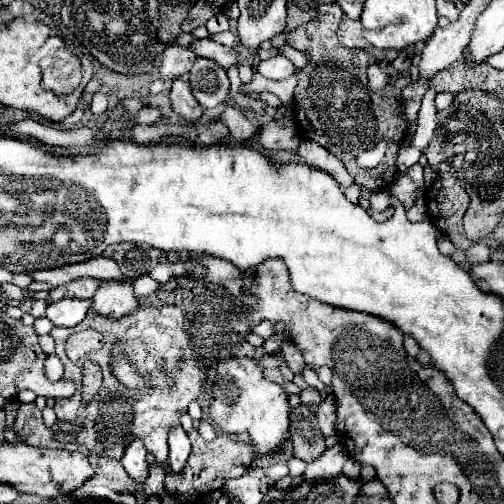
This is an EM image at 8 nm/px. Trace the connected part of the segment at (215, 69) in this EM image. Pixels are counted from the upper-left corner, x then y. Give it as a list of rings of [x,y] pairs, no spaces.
[[[197,57],[195,65],[189,71],[189,83],[193,97],[203,109],[215,109],[229,97],[227,71],[205,57]]]

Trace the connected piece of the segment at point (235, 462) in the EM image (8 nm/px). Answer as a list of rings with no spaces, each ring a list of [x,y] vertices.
[[[195,429],[189,433],[189,439],[193,445],[193,451],[185,465],[185,473],[167,475],[167,479],[165,479],[167,493],[171,493],[171,495],[183,493],[183,501],[197,499],[197,497],[201,497],[201,493],[211,493],[211,491],[221,489],[223,483],[217,483],[217,481],[241,477],[247,471],[247,467],[251,465],[251,461],[257,459],[255,449],[251,447],[249,441],[231,441],[227,437],[215,437],[213,441],[205,441],[205,439],[201,439],[201,435]]]

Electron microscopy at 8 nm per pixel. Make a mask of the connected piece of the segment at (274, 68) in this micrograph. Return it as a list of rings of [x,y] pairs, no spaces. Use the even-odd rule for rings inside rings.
[[[275,55],[275,57],[271,57],[271,59],[261,61],[261,63],[257,65],[257,71],[259,71],[265,79],[287,79],[287,77],[295,71],[295,67],[293,67],[293,63],[291,63],[287,57]]]

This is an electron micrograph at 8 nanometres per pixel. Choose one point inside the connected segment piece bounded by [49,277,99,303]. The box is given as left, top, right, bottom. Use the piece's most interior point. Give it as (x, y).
(84, 288)

